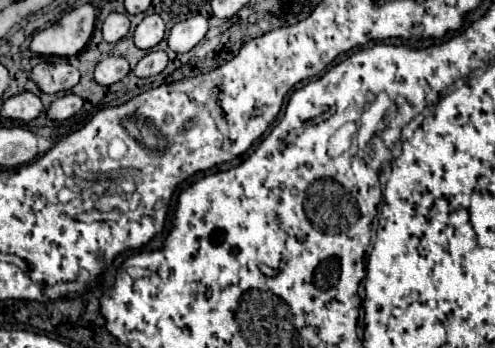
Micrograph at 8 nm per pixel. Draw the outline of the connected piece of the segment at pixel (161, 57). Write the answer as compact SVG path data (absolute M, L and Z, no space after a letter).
M150 50L134 68L134 74L138 78L148 78L154 74L160 74L168 64L168 56L162 50Z

